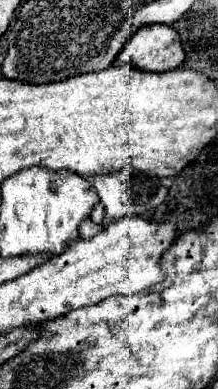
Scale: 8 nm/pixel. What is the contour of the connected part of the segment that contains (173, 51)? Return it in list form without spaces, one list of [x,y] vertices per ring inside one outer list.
[[[149,25],[139,29],[127,43],[127,49],[131,55],[129,63],[143,71],[171,71],[185,59],[181,37],[169,25]]]

